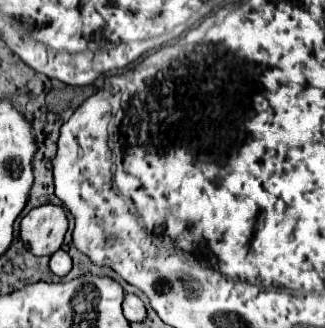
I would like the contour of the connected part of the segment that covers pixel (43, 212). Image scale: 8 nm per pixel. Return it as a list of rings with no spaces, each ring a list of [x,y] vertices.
[[[41,204],[21,220],[21,240],[35,256],[51,256],[65,238],[67,216],[63,206]]]

